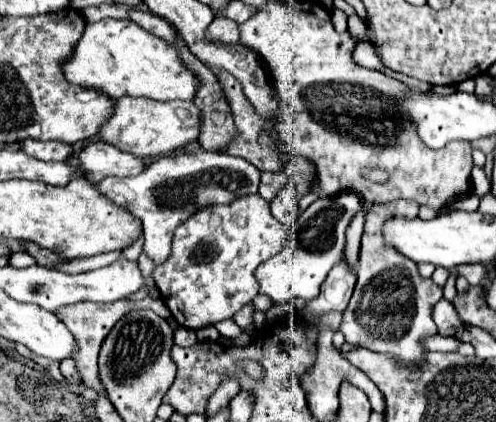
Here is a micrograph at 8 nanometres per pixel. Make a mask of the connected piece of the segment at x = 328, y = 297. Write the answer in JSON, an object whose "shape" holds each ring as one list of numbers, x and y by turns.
{"shape":[[342,257,342,261,336,263,334,269,328,273,324,285,320,287,320,295,306,304,302,315,311,315,314,320,328,311,344,311,352,297,354,285,356,275,346,263,346,257]]}

